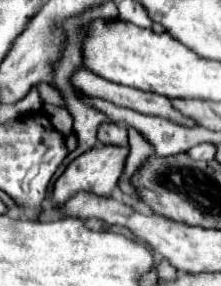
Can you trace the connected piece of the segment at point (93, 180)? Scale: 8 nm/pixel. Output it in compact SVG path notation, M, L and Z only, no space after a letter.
M97 145L83 155L79 155L75 161L67 165L63 175L55 181L53 185L53 205L63 205L71 195L79 191L91 191L97 195L109 197L113 187L119 183L123 169L125 169L125 159L129 155L129 147L117 147L117 145Z

